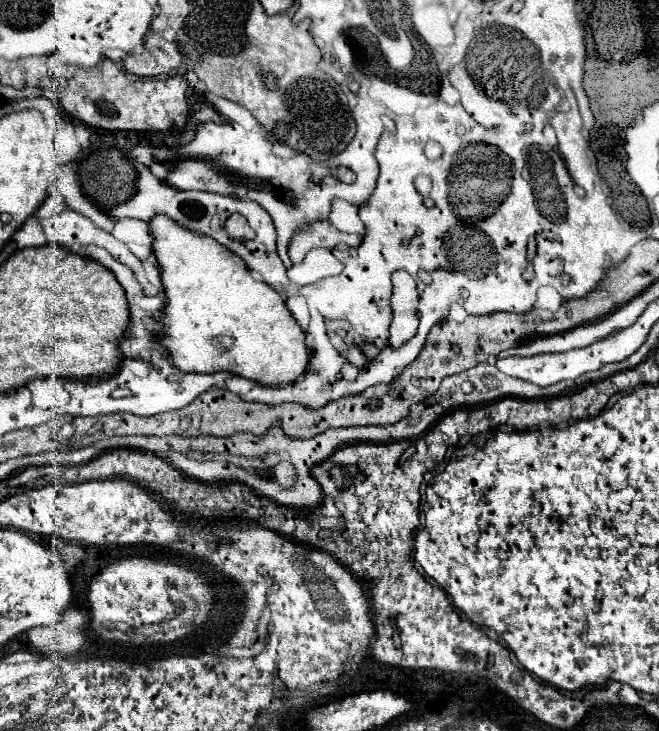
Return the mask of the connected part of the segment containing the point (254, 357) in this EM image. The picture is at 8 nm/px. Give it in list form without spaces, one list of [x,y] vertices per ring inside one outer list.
[[[168,216],[152,218],[150,228],[154,236],[156,260],[162,266],[162,286],[166,296],[166,308],[160,318],[166,330],[160,332],[160,340],[162,346],[170,352],[174,366],[178,366],[182,372],[200,374],[226,370],[262,386],[290,384],[306,372],[310,362],[306,334],[286,308],[284,298],[272,286],[256,280],[236,254],[230,254],[208,236],[200,236],[178,226]]]

